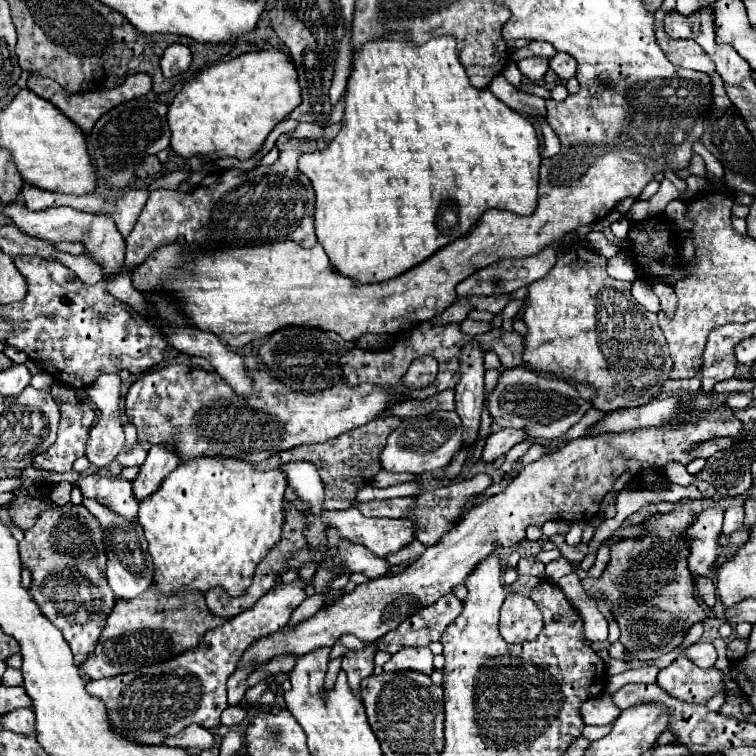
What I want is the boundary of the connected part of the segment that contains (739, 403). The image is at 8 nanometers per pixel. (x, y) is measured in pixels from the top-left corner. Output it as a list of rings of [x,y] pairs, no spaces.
[[[730,393],[726,399],[726,405],[730,409],[746,409],[750,403],[750,397],[746,393]]]

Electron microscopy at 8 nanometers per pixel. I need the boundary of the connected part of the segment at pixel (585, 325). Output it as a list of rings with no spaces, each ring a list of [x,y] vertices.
[[[582,245],[556,251],[556,263],[552,271],[528,285],[528,297],[522,317],[528,327],[528,333],[524,335],[522,359],[536,369],[554,371],[580,383],[594,385],[598,393],[592,399],[592,405],[600,411],[638,407],[654,401],[660,395],[660,385],[668,379],[672,367],[672,359],[664,335],[658,327],[656,313],[650,313],[640,303],[636,303],[630,293],[632,283],[612,279],[606,267],[606,257],[596,255],[596,251],[590,251]]]

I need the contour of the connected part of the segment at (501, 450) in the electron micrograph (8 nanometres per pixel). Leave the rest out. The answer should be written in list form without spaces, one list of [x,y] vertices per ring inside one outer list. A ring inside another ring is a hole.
[[[500,429],[496,433],[492,433],[486,439],[484,451],[482,451],[482,459],[484,461],[494,461],[502,455],[506,455],[514,445],[518,445],[520,441],[526,439],[526,431],[524,429]]]

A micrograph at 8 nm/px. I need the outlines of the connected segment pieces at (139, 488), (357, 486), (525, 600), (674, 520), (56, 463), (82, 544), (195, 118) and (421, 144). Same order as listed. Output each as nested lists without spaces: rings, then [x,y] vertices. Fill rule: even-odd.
[[[164,443],[152,445],[148,451],[148,459],[140,467],[140,475],[132,481],[136,499],[142,501],[144,497],[152,495],[160,487],[162,479],[178,467],[178,461],[180,461],[180,455],[176,447],[164,445]]]
[[[376,417],[372,419],[370,423],[354,429],[354,431],[348,431],[344,435],[338,435],[330,441],[324,441],[324,443],[310,443],[310,445],[300,445],[300,447],[292,447],[288,451],[280,451],[272,457],[268,457],[264,463],[258,463],[260,469],[274,469],[274,467],[280,467],[282,463],[288,463],[288,461],[296,461],[296,459],[304,459],[304,461],[310,461],[318,467],[318,473],[324,481],[324,487],[326,487],[326,503],[324,507],[328,511],[332,509],[348,509],[354,505],[354,499],[356,499],[356,493],[366,487],[366,485],[372,485],[372,479],[376,477],[376,473],[382,469],[380,467],[380,451],[384,449],[384,443],[388,439],[388,435],[400,425],[400,417]]]
[[[510,593],[500,611],[500,635],[508,643],[532,641],[542,631],[542,613],[530,597]]]
[[[678,507],[672,513],[656,513],[648,517],[642,523],[642,527],[648,529],[648,535],[616,541],[610,547],[610,561],[602,577],[586,577],[580,581],[586,595],[594,601],[604,597],[612,617],[616,617],[616,611],[620,611],[624,603],[654,603],[654,607],[676,615],[676,619],[684,623],[684,631],[688,631],[694,623],[704,623],[706,613],[694,595],[694,577],[688,571],[690,547],[688,539],[684,537],[688,525],[694,523],[694,517],[694,509],[688,507]]]
[[[90,403],[80,405],[60,405],[60,431],[56,443],[34,457],[34,467],[42,471],[66,473],[72,469],[72,463],[84,455],[88,429],[96,417]]]
[[[52,505],[36,519],[34,527],[24,531],[24,539],[20,541],[20,559],[22,567],[32,571],[32,599],[38,603],[42,615],[62,631],[72,649],[74,665],[80,667],[96,649],[100,631],[104,629],[104,623],[116,603],[116,597],[106,583],[106,549],[100,521],[92,517],[84,505]],[[54,575],[60,575],[64,581],[68,581],[68,585],[50,587],[48,591],[44,581]],[[76,585],[82,585],[82,595],[78,595]]]
[[[278,49],[244,53],[230,61],[220,61],[206,67],[196,79],[188,81],[174,97],[168,109],[168,125],[172,131],[170,147],[176,155],[188,157],[236,157],[240,161],[250,159],[264,143],[268,133],[286,119],[300,105],[300,85],[292,61]]]
[[[392,33],[392,35],[380,37],[376,41],[364,43],[360,49],[354,51],[344,101],[346,101],[346,107],[344,107],[344,117],[340,123],[342,129],[338,131],[338,135],[330,141],[330,145],[324,151],[304,153],[298,161],[300,171],[310,179],[310,183],[314,187],[316,237],[324,245],[332,265],[342,275],[348,275],[360,283],[392,279],[392,277],[408,271],[410,267],[418,265],[420,261],[428,259],[436,249],[466,235],[486,209],[492,209],[492,207],[508,209],[516,215],[532,215],[534,213],[538,202],[540,170],[540,144],[537,133],[526,117],[522,117],[520,113],[510,109],[506,103],[496,99],[490,89],[476,89],[470,85],[470,79],[460,63],[458,51],[456,51],[456,41],[452,37],[436,37],[434,41],[428,41],[424,45],[414,45],[412,39],[408,39],[408,35]]]

